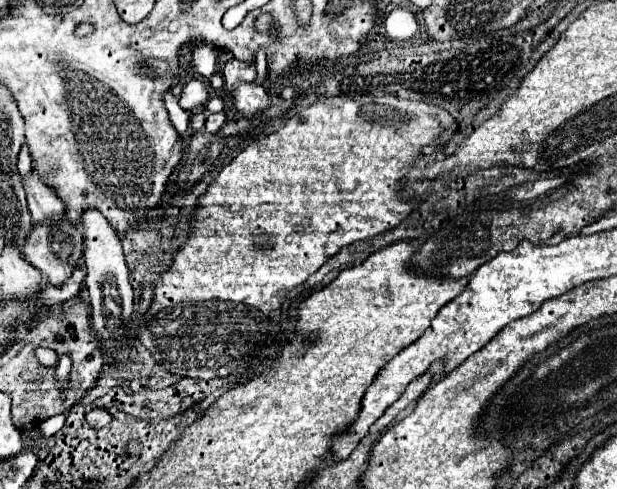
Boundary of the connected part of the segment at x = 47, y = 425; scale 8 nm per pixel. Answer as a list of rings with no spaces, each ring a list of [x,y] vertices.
[[[61,414],[61,416],[55,416],[55,418],[51,418],[51,420],[41,422],[39,428],[41,428],[41,432],[57,432],[59,428],[63,428],[63,424],[65,424],[65,416]]]

